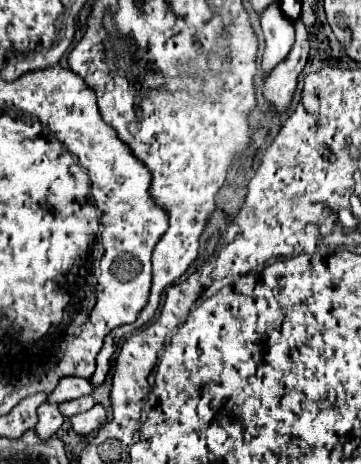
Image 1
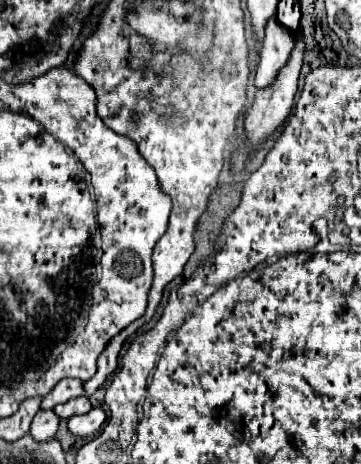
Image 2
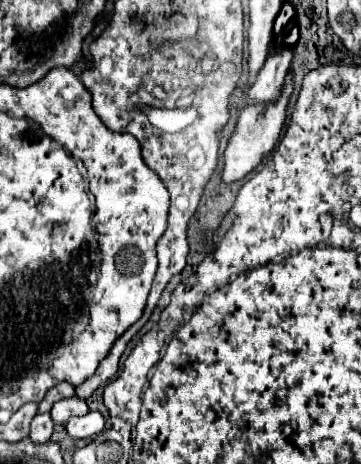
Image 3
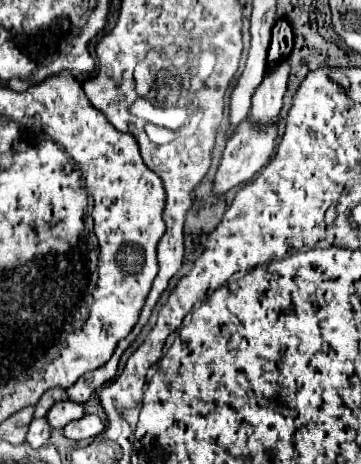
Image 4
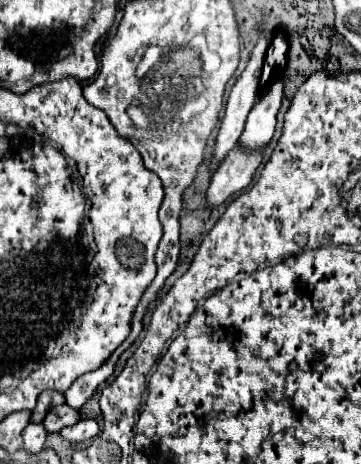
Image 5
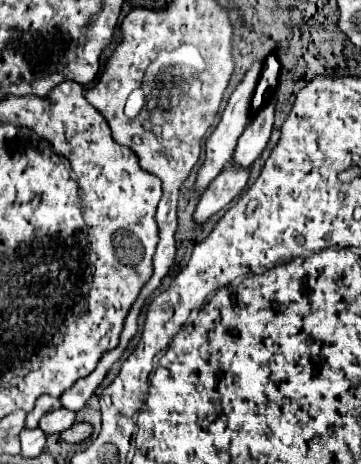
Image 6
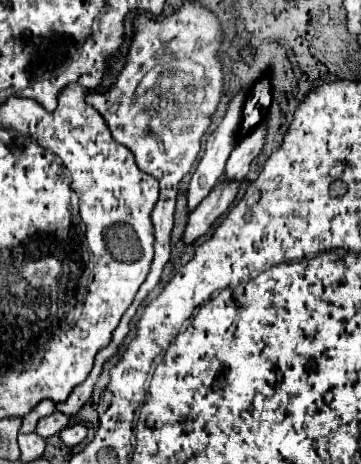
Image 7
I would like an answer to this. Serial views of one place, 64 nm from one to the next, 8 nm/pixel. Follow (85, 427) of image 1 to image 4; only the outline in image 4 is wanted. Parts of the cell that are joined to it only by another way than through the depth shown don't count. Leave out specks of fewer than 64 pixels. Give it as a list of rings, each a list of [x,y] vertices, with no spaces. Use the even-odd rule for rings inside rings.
[[[88,414],[88,416],[82,416],[80,420],[72,420],[72,424],[66,424],[64,428],[64,434],[72,440],[92,438],[92,436],[98,436],[100,432],[104,432],[104,422],[96,414]]]

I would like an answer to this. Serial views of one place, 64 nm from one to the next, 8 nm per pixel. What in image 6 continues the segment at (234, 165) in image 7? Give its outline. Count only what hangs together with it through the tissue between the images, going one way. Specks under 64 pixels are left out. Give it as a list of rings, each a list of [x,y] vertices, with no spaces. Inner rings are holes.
[[[272,96],[272,104],[266,104],[264,108],[260,108],[260,112],[256,112],[256,116],[252,116],[248,126],[244,128],[232,158],[238,166],[244,166],[244,168],[250,166],[266,148],[272,134],[274,110],[276,110],[276,96]]]

